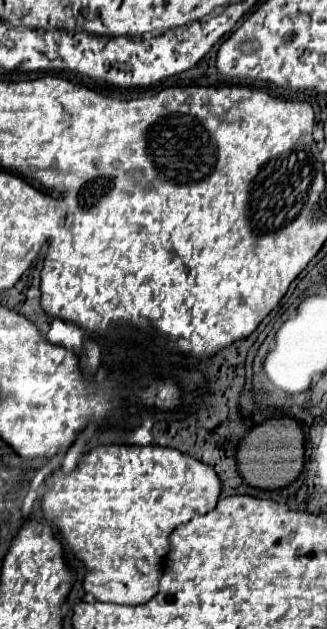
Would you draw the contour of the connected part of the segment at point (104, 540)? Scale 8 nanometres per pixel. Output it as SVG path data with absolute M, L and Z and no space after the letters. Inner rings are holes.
M105 445L105 447L95 447L93 451L89 451L87 455L83 455L79 467L69 473L69 475L61 475L59 471L51 477L53 481L53 487L43 495L43 513L47 517L47 521L53 521L59 531L63 533L65 537L65 543L71 547L73 555L81 561L81 563L87 563L87 575L85 575L85 581L83 581L83 589L85 589L85 595L81 601L87 601L93 603L95 601L101 601L104 603L119 603L119 605L141 605L141 603L147 603L153 595L157 595L159 591L159 585L161 585L161 577L163 577L163 567L165 567L165 559L167 559L167 553L169 553L169 537L171 533L175 531L175 527L179 527L181 523L187 523L189 519L193 519L195 515L205 515L209 511L213 511L213 507L217 505L219 501L219 495L221 495L221 481L217 477L217 473L213 471L213 467L209 465L203 465L199 463L197 459L189 457L189 455L183 455L179 453L177 449L169 449L169 447L139 447L139 445Z

